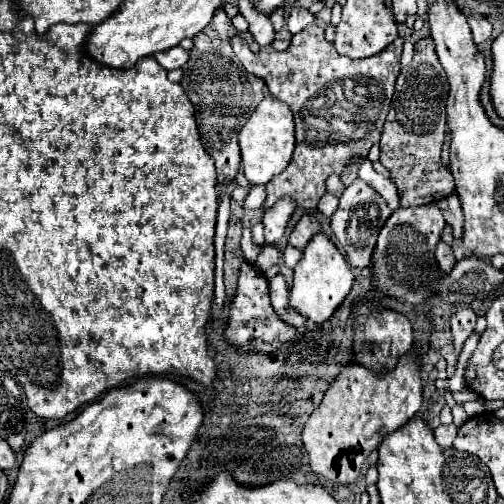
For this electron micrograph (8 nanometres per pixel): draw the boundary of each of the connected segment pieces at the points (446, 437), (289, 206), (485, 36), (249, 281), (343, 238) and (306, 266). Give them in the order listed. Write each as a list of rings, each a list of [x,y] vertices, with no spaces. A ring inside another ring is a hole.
[[[439,425],[439,427],[433,431],[433,435],[435,435],[435,441],[437,441],[443,449],[447,449],[447,447],[453,445],[453,439],[455,439],[455,435],[457,435],[457,427],[455,427],[455,425]]]
[[[283,197],[269,211],[265,211],[263,225],[265,225],[265,243],[267,245],[273,245],[283,237],[285,227],[295,209],[297,209],[297,203],[291,197]]]
[[[469,17],[467,21],[469,21],[469,25],[471,25],[471,33],[474,43],[479,45],[479,43],[483,43],[491,38],[493,27],[487,18]],[[487,31],[489,31],[489,33],[487,33]]]
[[[247,261],[239,267],[239,285],[237,295],[229,307],[229,323],[225,329],[227,343],[235,345],[239,351],[255,351],[255,353],[273,353],[283,343],[287,343],[295,335],[295,327],[283,323],[271,307],[269,301],[269,287],[263,271],[249,265]]]
[[[355,179],[353,185],[345,187],[345,193],[339,201],[339,209],[331,217],[331,229],[333,229],[339,245],[343,247],[345,257],[347,257],[351,267],[363,269],[371,263],[371,255],[373,255],[373,249],[377,243],[377,235],[379,235],[381,227],[385,225],[385,219],[391,213],[393,211],[387,207],[385,199],[381,199],[381,195],[373,187],[363,183],[361,179]]]
[[[325,233],[315,235],[313,243],[303,251],[301,263],[295,267],[295,279],[291,287],[291,307],[315,325],[325,323],[343,303],[353,287],[353,271],[349,269],[345,257],[327,239]]]

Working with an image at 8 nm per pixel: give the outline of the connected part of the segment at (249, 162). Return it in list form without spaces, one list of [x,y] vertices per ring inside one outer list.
[[[265,97],[239,131],[239,147],[241,147],[241,167],[249,183],[265,185],[275,175],[285,171],[295,149],[295,125],[289,105],[275,97]]]

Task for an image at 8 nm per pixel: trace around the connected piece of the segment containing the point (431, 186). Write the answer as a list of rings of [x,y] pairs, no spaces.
[[[419,39],[411,65],[403,67],[397,77],[393,103],[381,133],[381,163],[397,185],[401,207],[437,203],[455,189],[451,173],[441,165],[441,145],[447,125],[447,91],[447,75],[437,59],[433,39]]]

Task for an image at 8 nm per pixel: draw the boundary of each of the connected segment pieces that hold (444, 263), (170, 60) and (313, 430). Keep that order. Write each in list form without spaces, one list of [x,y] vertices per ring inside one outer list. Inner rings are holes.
[[[443,241],[437,245],[437,251],[435,251],[435,261],[441,269],[443,275],[447,275],[451,271],[451,267],[455,265],[455,259],[453,259],[453,251],[449,245],[445,245]]]
[[[171,47],[169,51],[159,51],[157,55],[153,55],[155,59],[157,59],[157,63],[163,67],[163,69],[167,69],[167,71],[171,71],[171,69],[179,69],[179,67],[183,67],[185,63],[187,63],[187,59],[189,59],[189,55],[187,55],[187,51],[183,49],[183,47]]]
[[[409,351],[389,373],[373,373],[363,365],[347,363],[327,389],[321,405],[303,427],[303,445],[309,453],[311,471],[335,483],[353,483],[361,465],[385,435],[405,425],[421,407],[421,377],[417,353]]]

